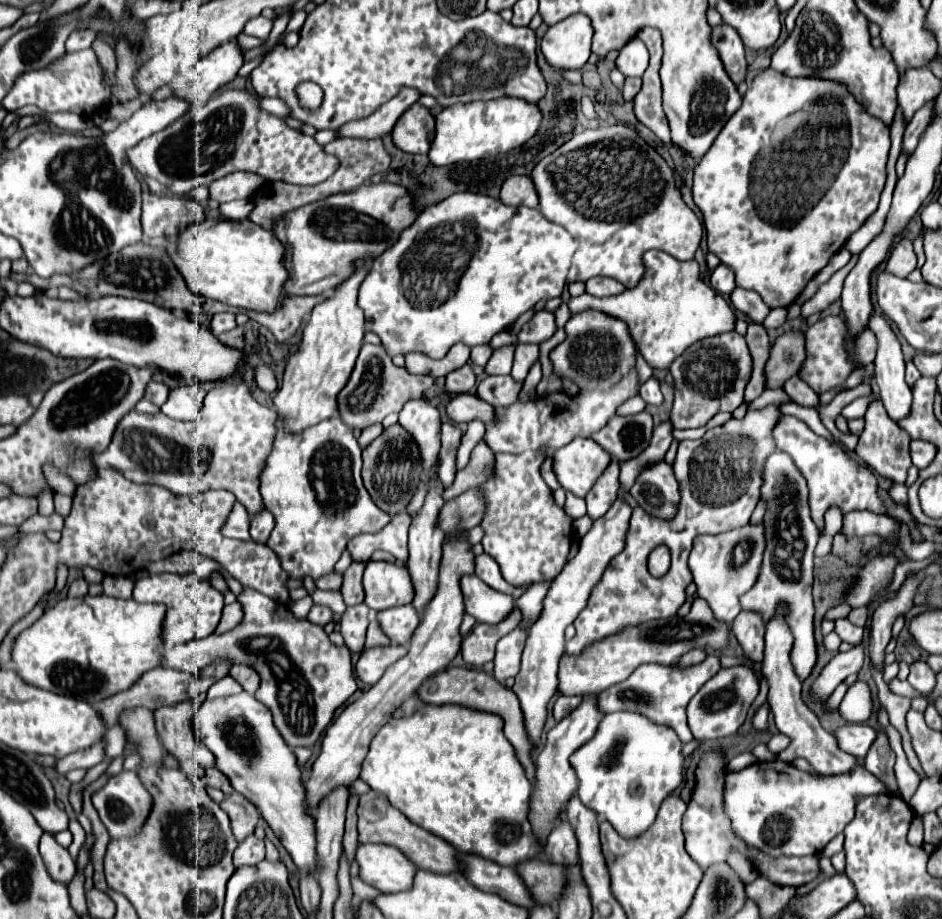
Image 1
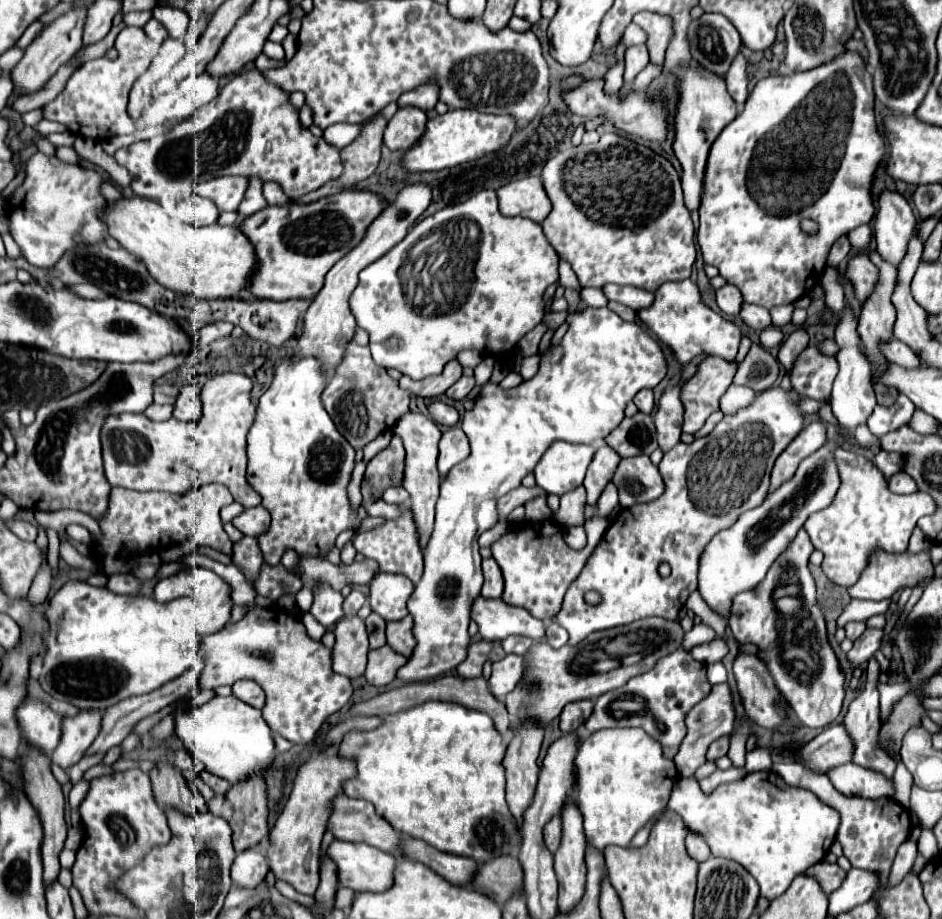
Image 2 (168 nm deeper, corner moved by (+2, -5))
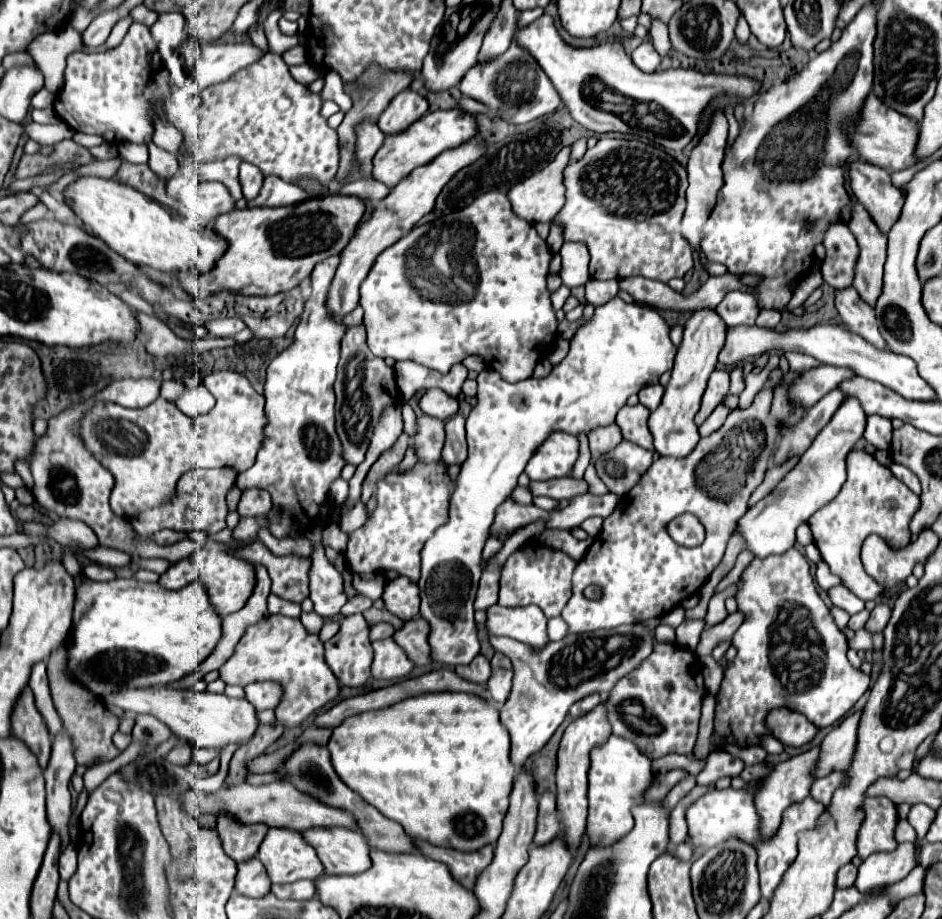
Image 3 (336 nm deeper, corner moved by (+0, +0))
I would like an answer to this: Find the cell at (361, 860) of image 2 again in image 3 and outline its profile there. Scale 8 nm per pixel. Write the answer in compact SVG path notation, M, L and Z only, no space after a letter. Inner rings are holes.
M319 827L303 833L305 839L315 847L325 873L329 875L355 875L369 869L371 845L363 833L343 827Z

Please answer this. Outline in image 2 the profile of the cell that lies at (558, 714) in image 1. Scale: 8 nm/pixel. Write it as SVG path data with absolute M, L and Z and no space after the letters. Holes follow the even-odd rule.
M577 700L573 704L567 704L561 712L561 730L563 734L569 734L569 732L575 732L575 730L581 730L585 720L591 716L591 710L593 710L593 700Z

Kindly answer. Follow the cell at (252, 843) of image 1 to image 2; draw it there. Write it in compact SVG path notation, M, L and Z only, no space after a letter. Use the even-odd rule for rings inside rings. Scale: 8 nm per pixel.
M255 848L245 850L243 854L237 854L235 862L231 866L231 878L241 888L255 888L255 886L259 886L265 880L267 872L269 872L267 860Z

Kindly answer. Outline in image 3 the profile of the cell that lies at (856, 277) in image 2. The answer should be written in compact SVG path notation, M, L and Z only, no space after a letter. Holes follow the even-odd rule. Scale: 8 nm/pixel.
M845 223L833 225L825 235L827 257L821 263L823 281L835 289L853 283L853 265L857 263L857 241Z

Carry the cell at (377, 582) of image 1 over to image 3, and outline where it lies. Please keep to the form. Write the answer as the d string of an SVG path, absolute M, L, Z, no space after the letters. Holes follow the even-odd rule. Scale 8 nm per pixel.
M407 577L387 581L381 599L385 601L385 607L403 621L419 615L419 587Z

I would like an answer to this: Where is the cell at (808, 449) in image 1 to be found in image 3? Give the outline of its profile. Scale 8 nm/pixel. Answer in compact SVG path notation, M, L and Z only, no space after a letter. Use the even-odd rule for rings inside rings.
M853 449L847 455L847 481L841 487L839 495L813 513L813 517L807 521L815 545L821 551L823 561L829 565L829 569L843 579L843 585L851 589L857 597L869 601L881 595L881 585L877 585L869 575L865 575L865 569L859 559L861 543L867 535L877 533L885 541L889 541L895 547L903 547L911 539L909 521L913 519L913 513L919 509L919 495L909 491L885 465L881 465L871 453Z

